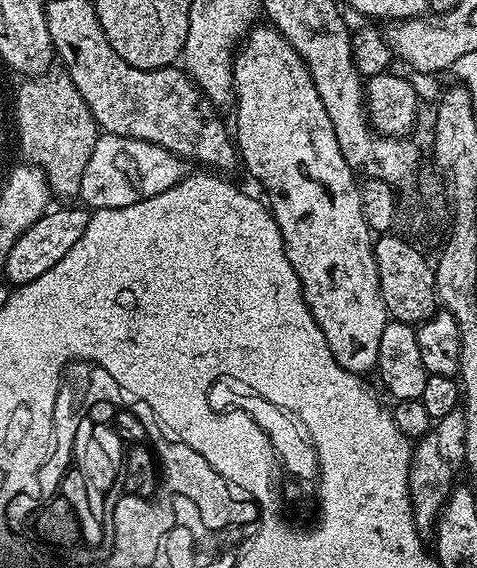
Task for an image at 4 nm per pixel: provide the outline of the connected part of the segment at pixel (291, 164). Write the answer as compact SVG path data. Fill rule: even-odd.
M257 24L248 31L248 36L237 49L232 63L232 84L234 87L237 126L237 130L234 130L234 141L238 147L239 161L242 166L244 162L245 168L264 185L264 190L268 193L266 202L278 224L278 228L282 232L282 240L288 253L288 259L290 264L294 264L294 272L298 272L298 280L304 285L304 299L314 316L314 320L322 328L322 334L326 336L326 344L330 344L330 350L334 352L334 358L350 372L361 376L367 375L367 370L370 370L370 372L376 370L378 340L382 340L382 328L386 328L386 324L390 319L378 284L374 235L369 230L364 219L364 209L360 199L361 183L356 182L357 175L350 168L350 164L346 164L346 156L342 156L342 148L338 148L338 136L334 136L334 124L330 124L330 116L326 112L322 96L318 94L318 88L314 86L314 80L306 68L302 56L293 48L290 40L286 40L286 36L280 34L276 27L271 24Z

